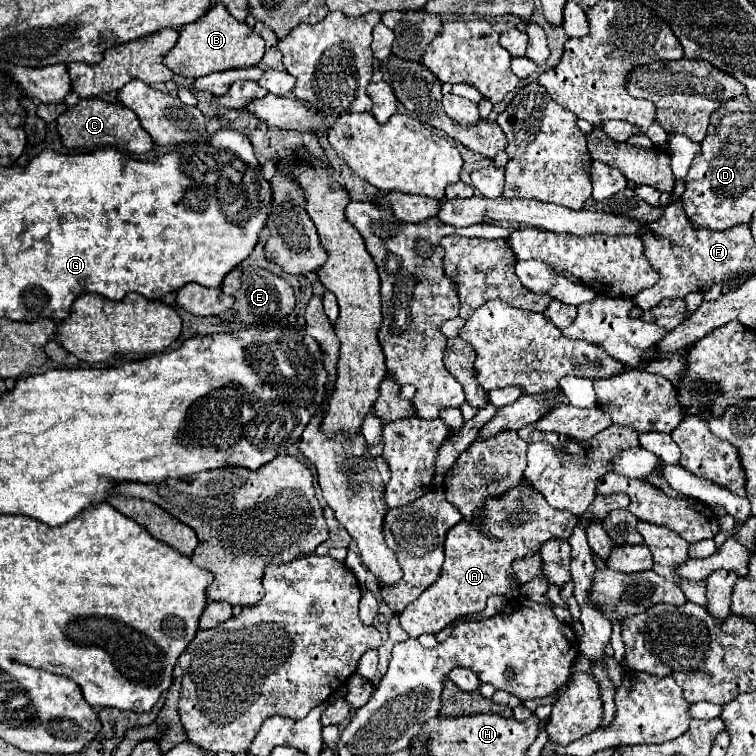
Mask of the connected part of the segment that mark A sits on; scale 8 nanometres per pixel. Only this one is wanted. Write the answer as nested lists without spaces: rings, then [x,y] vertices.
[[[526,480],[502,496],[486,498],[480,514],[476,516],[480,518],[460,520],[452,526],[452,530],[448,530],[444,540],[444,564],[438,580],[398,614],[400,626],[408,632],[408,636],[418,638],[424,632],[436,634],[458,616],[482,612],[486,598],[492,594],[520,594],[522,582],[516,578],[512,562],[536,554],[550,538],[566,540],[578,522],[576,514],[552,508]]]

